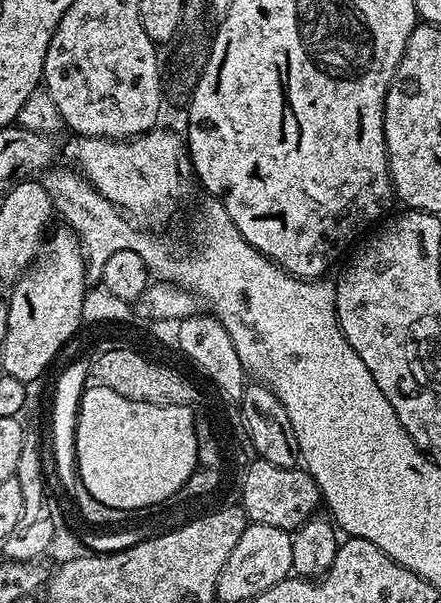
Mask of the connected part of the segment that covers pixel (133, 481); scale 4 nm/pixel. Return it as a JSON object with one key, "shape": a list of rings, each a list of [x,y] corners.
{"shape":[[[93,391],[89,399],[81,399],[77,417],[77,474],[83,485],[90,491],[95,501],[103,505],[113,506],[121,510],[141,510],[164,504],[164,499],[172,500],[184,483],[189,480],[196,465],[196,437],[193,424],[195,411],[157,411],[157,407],[137,407],[137,403],[125,403],[125,399],[117,399],[117,395],[109,395],[109,391]]]}

